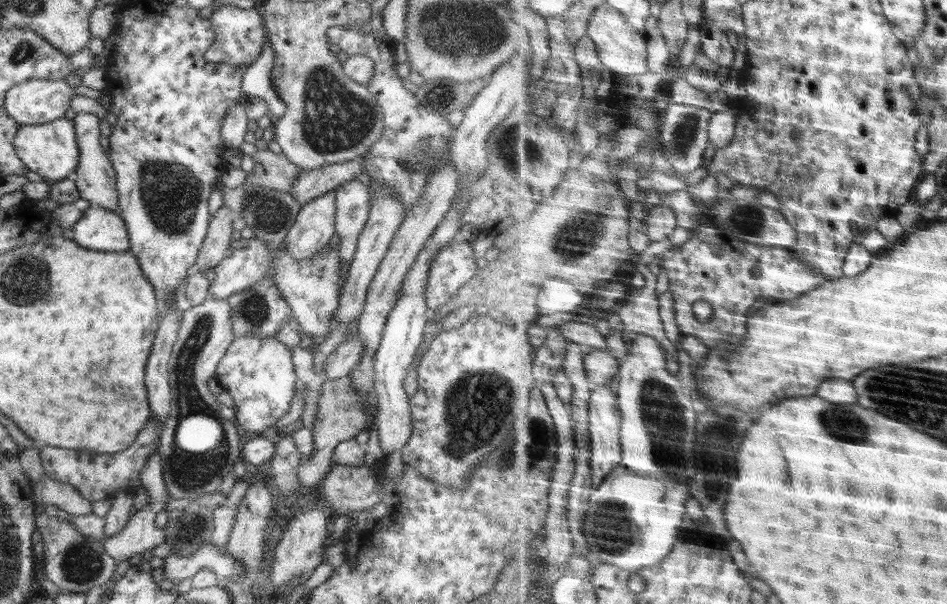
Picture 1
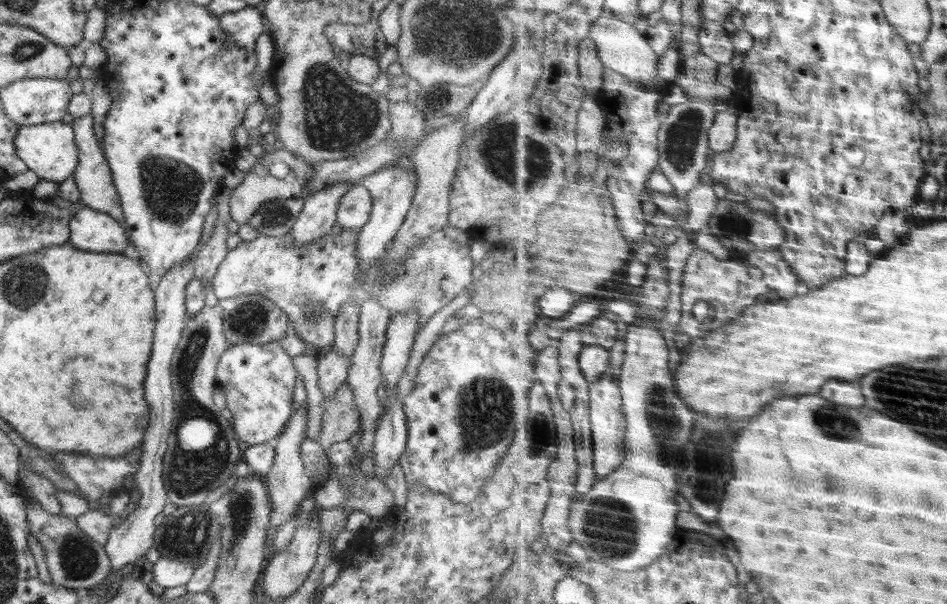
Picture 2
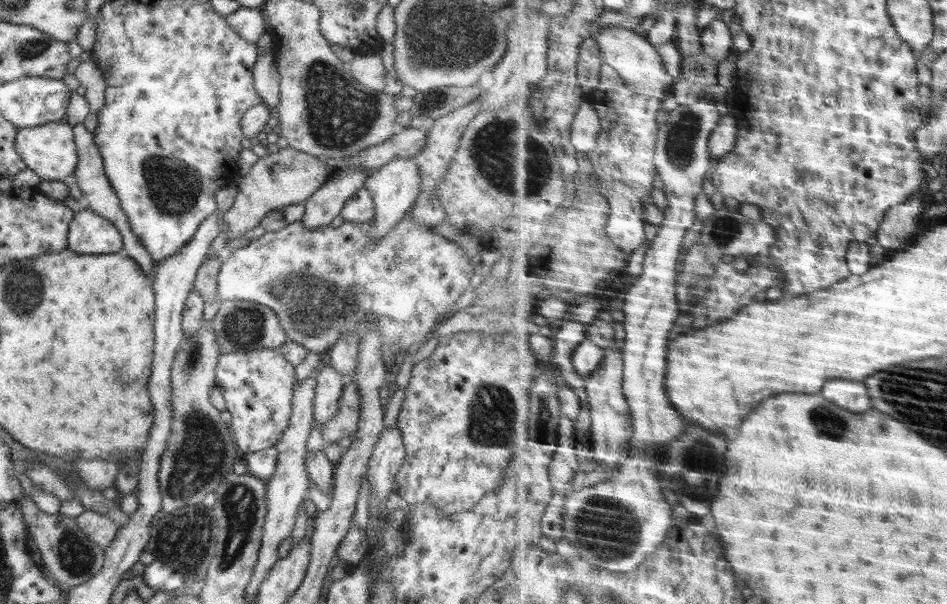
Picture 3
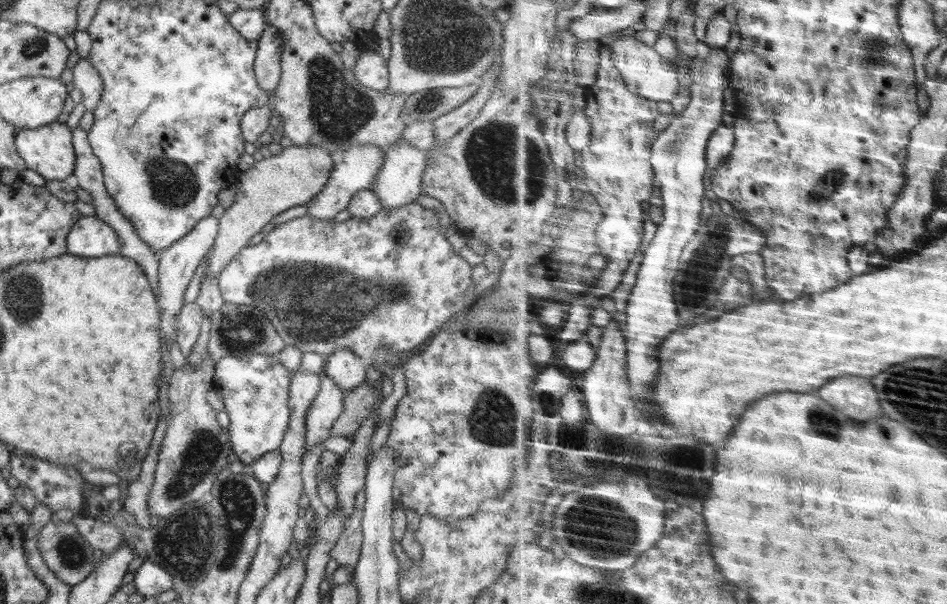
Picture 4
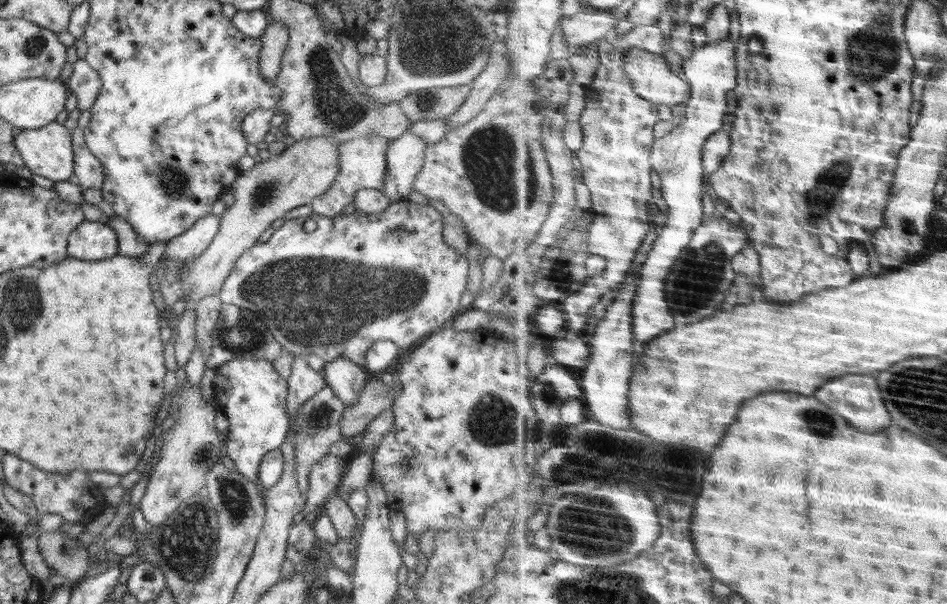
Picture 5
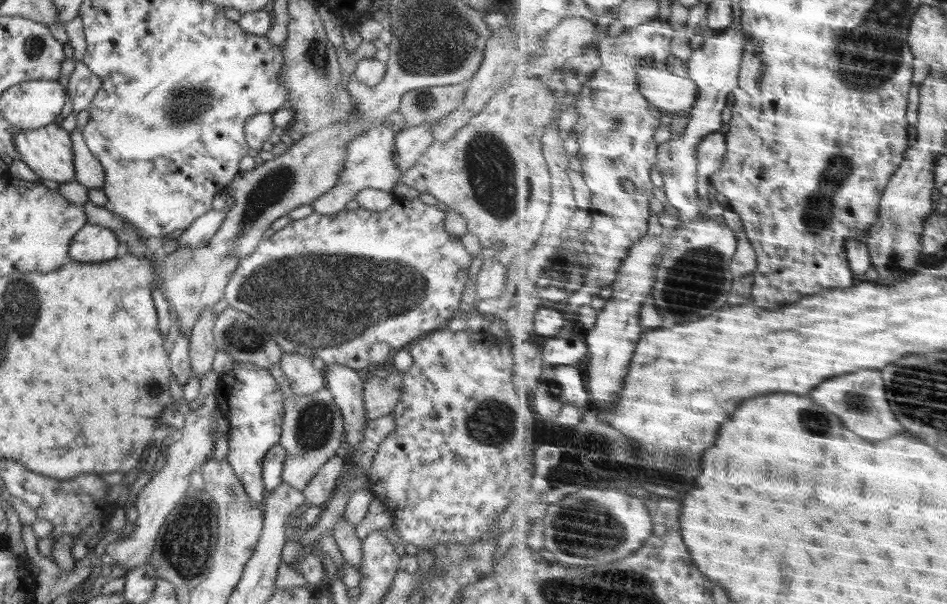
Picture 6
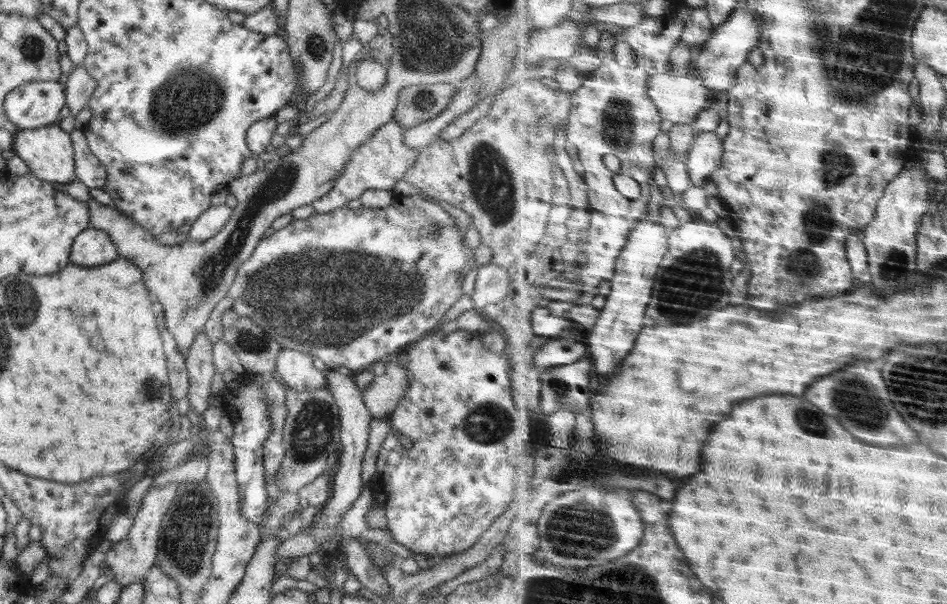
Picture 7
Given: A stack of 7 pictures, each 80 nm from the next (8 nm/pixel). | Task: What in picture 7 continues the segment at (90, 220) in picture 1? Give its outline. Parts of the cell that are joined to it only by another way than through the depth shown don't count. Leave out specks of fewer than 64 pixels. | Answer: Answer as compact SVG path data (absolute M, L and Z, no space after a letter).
M89 226L74 239L69 260L82 267L100 267L119 257L109 234Z

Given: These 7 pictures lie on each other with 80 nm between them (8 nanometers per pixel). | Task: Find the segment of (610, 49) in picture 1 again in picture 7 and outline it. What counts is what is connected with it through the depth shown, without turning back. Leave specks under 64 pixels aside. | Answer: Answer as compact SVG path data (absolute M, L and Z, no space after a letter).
M653 74L649 91L664 118L692 126L713 100L713 92L693 74Z

